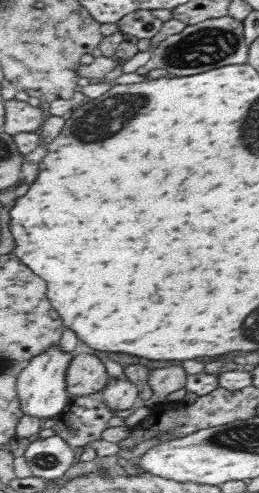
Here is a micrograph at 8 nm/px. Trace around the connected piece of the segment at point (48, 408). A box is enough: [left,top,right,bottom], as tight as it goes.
[16,345,74,424]

